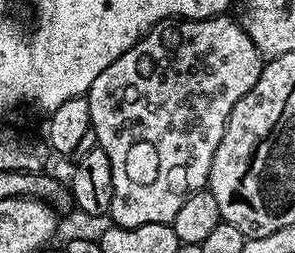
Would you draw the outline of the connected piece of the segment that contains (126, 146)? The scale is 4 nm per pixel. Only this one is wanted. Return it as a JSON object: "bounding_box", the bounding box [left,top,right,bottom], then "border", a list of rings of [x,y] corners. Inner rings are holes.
{"bounding_box":[88,16,264,228],"border":[[[230,16],[216,18],[191,18],[189,20],[167,20],[153,26],[148,33],[128,52],[124,52],[92,84],[88,95],[90,100],[90,124],[94,135],[98,137],[98,146],[108,152],[108,160],[112,160],[112,204],[109,221],[115,226],[136,228],[140,224],[156,224],[157,222],[173,223],[176,212],[180,212],[184,200],[197,190],[207,189],[212,168],[212,156],[216,156],[216,148],[224,136],[224,128],[234,105],[260,80],[260,72],[264,65],[261,52],[248,40],[248,32],[244,32],[241,24]]]}

